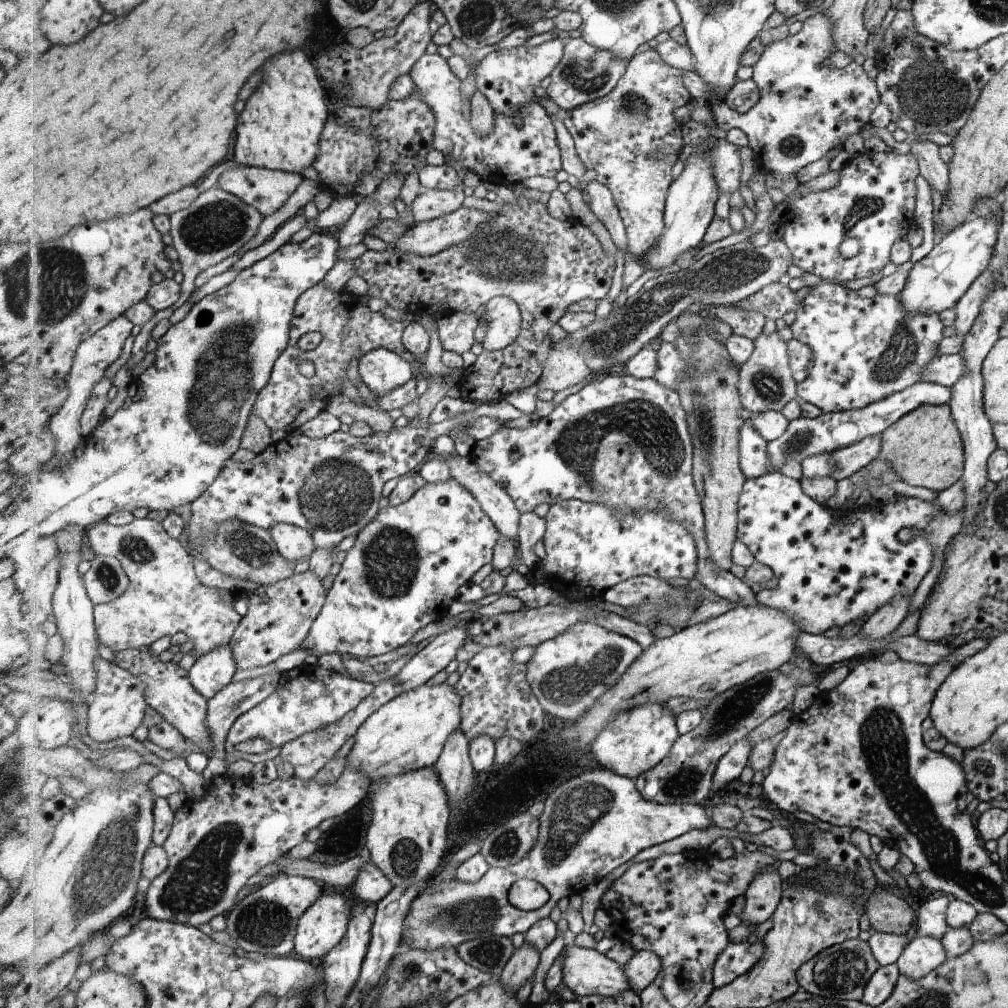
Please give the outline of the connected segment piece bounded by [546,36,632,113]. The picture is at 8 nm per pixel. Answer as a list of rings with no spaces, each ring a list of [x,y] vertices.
[[[582,36],[566,40],[565,54],[550,75],[552,81],[546,89],[548,96],[564,112],[575,110],[583,104],[607,96],[617,88],[618,82],[627,74],[632,60],[617,60],[611,52],[597,48]]]

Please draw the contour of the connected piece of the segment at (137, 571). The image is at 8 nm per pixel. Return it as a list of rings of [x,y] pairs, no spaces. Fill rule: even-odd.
[[[139,516],[128,525],[112,525],[107,519],[92,525],[87,530],[87,542],[97,555],[118,558],[130,579],[127,592],[113,602],[95,605],[94,615],[100,642],[113,653],[131,648],[151,646],[163,636],[175,636],[183,632],[189,640],[193,640],[193,654],[197,659],[203,654],[229,644],[234,632],[241,624],[242,617],[233,610],[231,602],[225,602],[223,589],[209,588],[203,584],[195,570],[195,557],[189,554],[179,539],[169,536],[162,523],[150,517]]]

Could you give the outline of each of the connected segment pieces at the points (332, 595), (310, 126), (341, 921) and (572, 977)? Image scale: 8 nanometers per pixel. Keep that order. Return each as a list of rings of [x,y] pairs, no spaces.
[[[455,478],[426,482],[407,502],[382,509],[358,534],[328,591],[325,606],[299,648],[311,651],[316,658],[337,653],[369,658],[405,646],[421,628],[446,616],[459,590],[471,583],[473,574],[485,564],[492,564],[501,535],[477,496]]]
[[[303,50],[277,56],[265,66],[265,80],[241,114],[230,158],[248,167],[303,174],[319,156],[321,134],[331,116],[330,95]]]
[[[324,894],[303,916],[297,928],[295,937],[295,954],[305,961],[322,961],[328,952],[331,952],[347,934],[349,922],[351,922],[351,906],[354,902],[349,901],[343,894]]]
[[[573,944],[573,946],[565,945],[562,953],[563,956],[559,955],[558,958],[563,958],[563,984],[575,995],[579,996],[579,998],[591,995],[615,998],[615,996],[619,996],[621,992],[633,989],[633,986],[631,986],[629,980],[627,980],[627,976],[625,976],[625,967],[621,966],[618,962],[613,962],[608,956],[601,954],[599,950],[579,947]]]

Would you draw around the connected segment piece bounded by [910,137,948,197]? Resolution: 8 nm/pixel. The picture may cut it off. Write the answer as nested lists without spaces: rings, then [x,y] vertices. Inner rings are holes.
[[[915,138],[915,143],[910,146],[910,153],[916,156],[920,167],[921,176],[929,184],[931,190],[939,192],[943,197],[947,192],[948,164],[945,164],[938,154],[938,146],[928,140]]]

